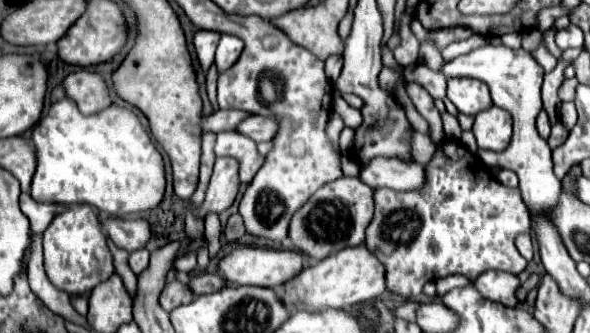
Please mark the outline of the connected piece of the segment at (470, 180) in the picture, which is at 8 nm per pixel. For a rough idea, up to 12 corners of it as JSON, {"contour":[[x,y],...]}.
{"contour":[[453,140],[419,192],[375,190],[387,288],[521,274],[519,190]]}

